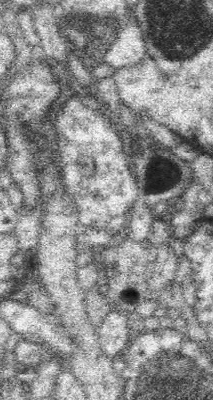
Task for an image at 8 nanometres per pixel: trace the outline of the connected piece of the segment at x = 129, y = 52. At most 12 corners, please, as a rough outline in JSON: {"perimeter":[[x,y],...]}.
{"perimeter":[[133,23],[117,35],[103,62],[117,70],[137,65],[147,52]]}

